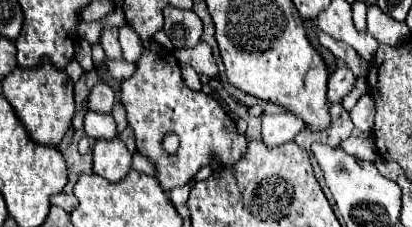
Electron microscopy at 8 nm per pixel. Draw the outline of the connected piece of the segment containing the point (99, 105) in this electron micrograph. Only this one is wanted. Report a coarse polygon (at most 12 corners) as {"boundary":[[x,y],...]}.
{"boundary":[[105,82],[89,92],[89,110],[111,112],[113,90]]}

